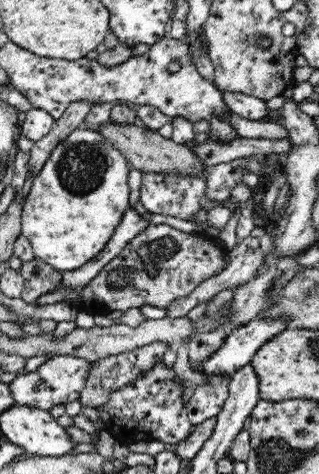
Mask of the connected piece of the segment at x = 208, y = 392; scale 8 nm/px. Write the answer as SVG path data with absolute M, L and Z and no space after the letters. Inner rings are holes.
M212 375L207 384L198 385L186 404L189 421L196 426L222 410L228 398L228 382L231 375Z

